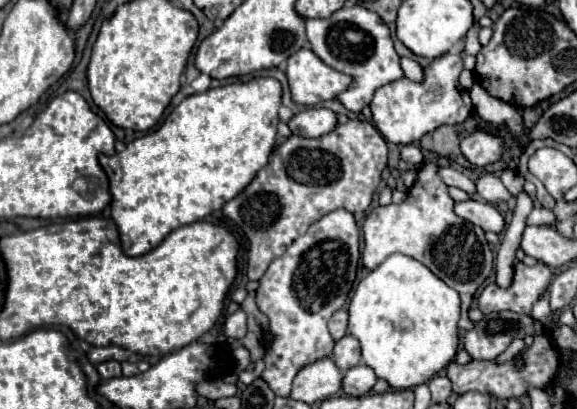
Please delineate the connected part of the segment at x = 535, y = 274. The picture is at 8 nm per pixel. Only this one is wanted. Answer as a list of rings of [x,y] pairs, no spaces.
[[[518,262],[514,266],[514,282],[510,288],[498,288],[494,282],[490,282],[480,298],[478,298],[478,308],[484,314],[490,312],[502,312],[502,310],[512,310],[518,314],[530,314],[534,302],[548,290],[554,274],[552,270],[538,262],[536,266],[526,266]]]

